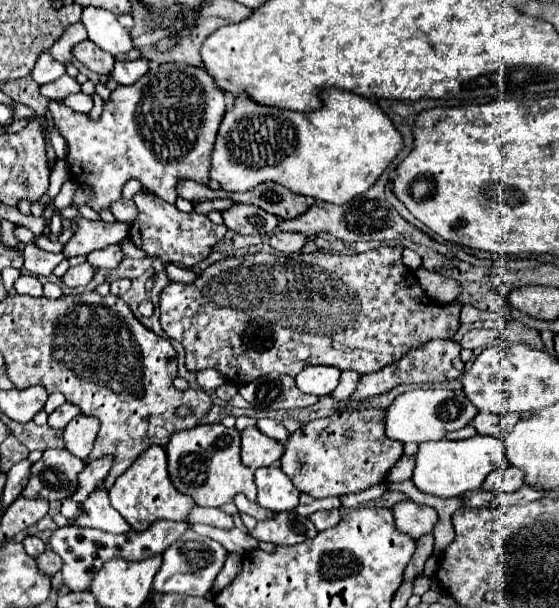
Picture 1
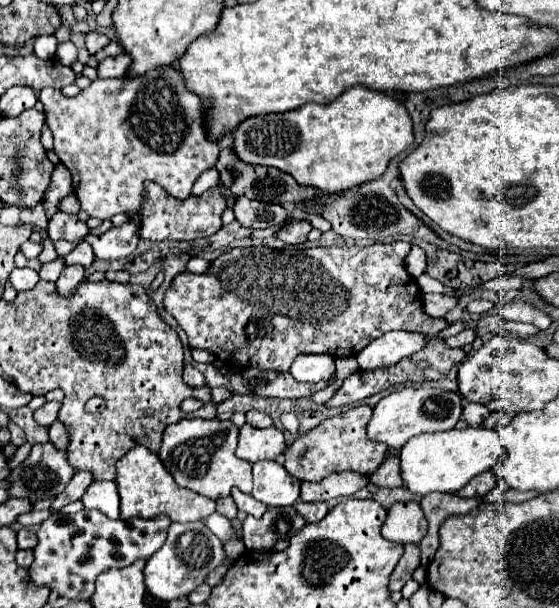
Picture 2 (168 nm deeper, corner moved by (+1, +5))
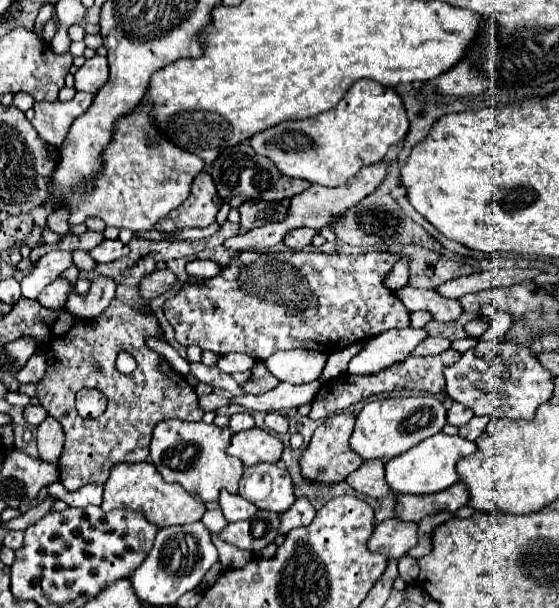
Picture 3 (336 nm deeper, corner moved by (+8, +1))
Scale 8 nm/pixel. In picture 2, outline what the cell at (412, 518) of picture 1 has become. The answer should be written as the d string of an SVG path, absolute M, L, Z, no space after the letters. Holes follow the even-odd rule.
M395 503L387 511L387 521L383 523L381 535L387 541L405 545L419 543L427 535L427 519L419 503Z

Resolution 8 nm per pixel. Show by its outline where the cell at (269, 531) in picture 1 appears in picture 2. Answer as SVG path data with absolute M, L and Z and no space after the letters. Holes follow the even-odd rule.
M293 507L267 509L261 519L247 517L243 521L243 543L251 551L271 551L277 539L291 537L305 525Z

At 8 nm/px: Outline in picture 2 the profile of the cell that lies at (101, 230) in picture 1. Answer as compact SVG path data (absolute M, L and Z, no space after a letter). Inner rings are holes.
M57 213L47 229L47 235L51 237L51 241L59 241L59 239L67 239L67 241L79 241L85 239L89 233L87 223L79 221L77 215L67 215L67 213Z

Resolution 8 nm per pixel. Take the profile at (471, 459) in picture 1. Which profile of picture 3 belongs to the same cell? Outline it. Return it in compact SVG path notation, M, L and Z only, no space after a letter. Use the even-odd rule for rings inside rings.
M436 433L428 441L422 441L420 445L408 449L406 453L390 459L386 463L386 481L392 487L392 491L404 495L404 493L414 493L414 495L424 495L424 493L438 493L448 487L452 487L460 475L456 471L456 463L464 459L466 455L474 453L478 447L476 443L460 437L460 435L446 435L446 433Z

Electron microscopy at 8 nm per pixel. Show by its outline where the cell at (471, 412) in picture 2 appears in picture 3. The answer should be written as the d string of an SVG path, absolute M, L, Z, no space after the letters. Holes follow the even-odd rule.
M454 403L454 405L448 409L448 423L456 425L456 427L466 425L472 417L474 417L474 413L472 413L468 407L464 407L462 403Z

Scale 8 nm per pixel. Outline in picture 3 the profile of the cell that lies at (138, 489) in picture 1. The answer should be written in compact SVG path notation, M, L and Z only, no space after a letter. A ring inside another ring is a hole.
M120 463L112 467L110 479L104 483L104 511L114 511L114 509L138 509L144 513L150 523L156 523L158 527L170 527L170 525L184 525L184 523L194 523L200 521L206 507L200 497L188 495L184 487L180 485L168 485L162 475L152 467L152 463Z

